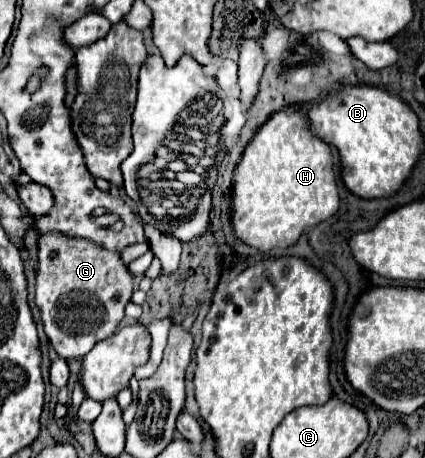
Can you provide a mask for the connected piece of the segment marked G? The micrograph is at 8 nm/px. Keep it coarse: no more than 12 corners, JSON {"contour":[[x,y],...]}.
{"contour":[[37,241],[35,303],[63,359],[123,319],[133,277],[119,253]]}

